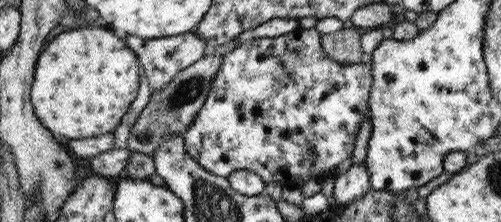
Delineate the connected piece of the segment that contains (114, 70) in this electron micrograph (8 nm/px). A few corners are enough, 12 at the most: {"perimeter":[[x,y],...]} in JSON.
{"perimeter":[[106,26],[60,33],[32,96],[68,140],[116,130],[139,57]]}

